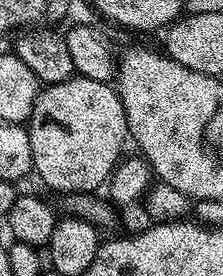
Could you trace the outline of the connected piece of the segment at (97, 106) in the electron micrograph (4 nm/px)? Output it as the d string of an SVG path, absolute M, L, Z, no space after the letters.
M73 76L62 83L54 83L52 85L45 85L39 91L36 102L33 104L32 114L29 115L26 121L26 129L28 132L28 151L32 154L32 170L37 174L46 185L52 190L57 190L60 196L65 194L87 194L89 192L96 192L96 190L105 185L112 177L112 171L116 169L118 163L121 161L122 155L125 153L124 141L129 141L130 135L128 133L128 121L126 120L126 112L124 105L120 99L119 93L115 89L111 90L111 85L108 82L99 82L98 80L90 80L83 76Z

